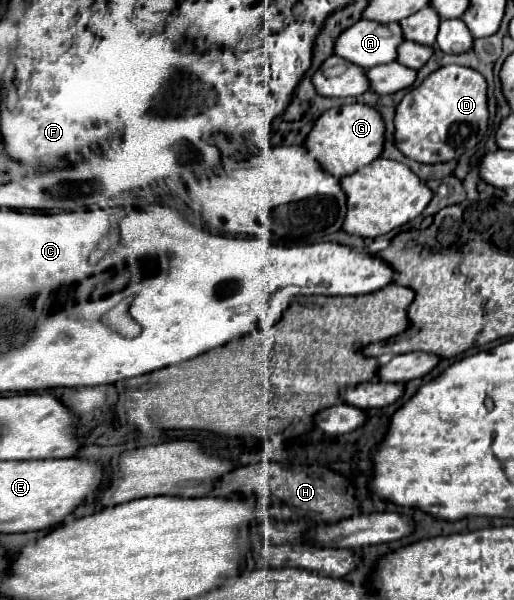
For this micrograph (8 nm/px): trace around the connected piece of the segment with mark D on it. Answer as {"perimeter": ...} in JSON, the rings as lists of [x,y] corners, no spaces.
{"perimeter":[[[443,66],[433,72],[419,88],[411,90],[397,106],[395,116],[397,148],[425,164],[459,160],[463,154],[473,152],[489,132],[489,106],[487,106],[487,80],[481,72],[465,66]]]}

